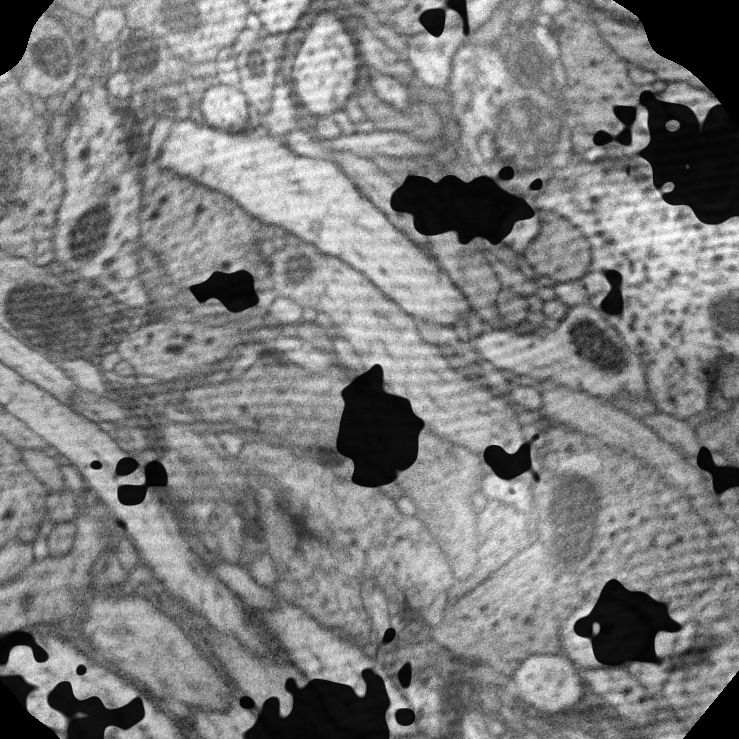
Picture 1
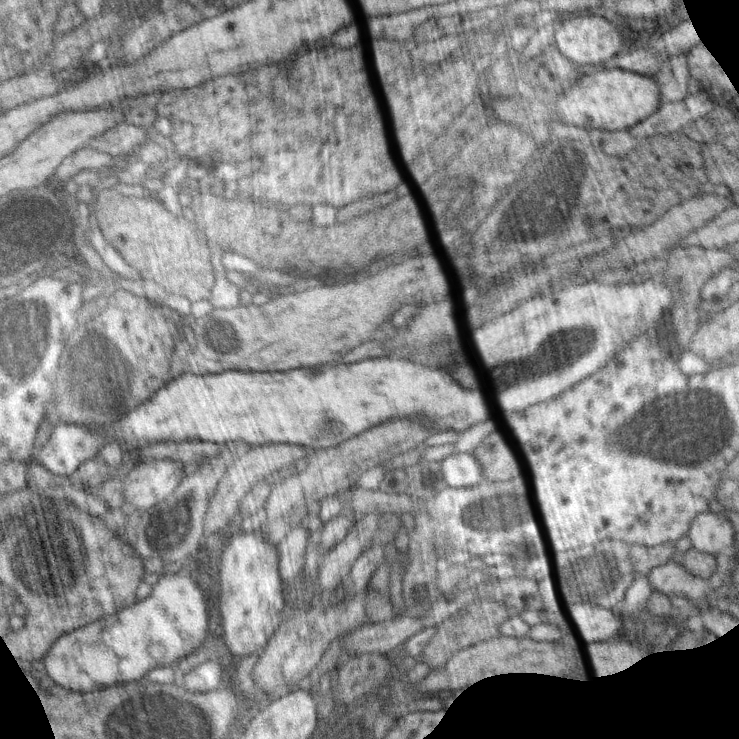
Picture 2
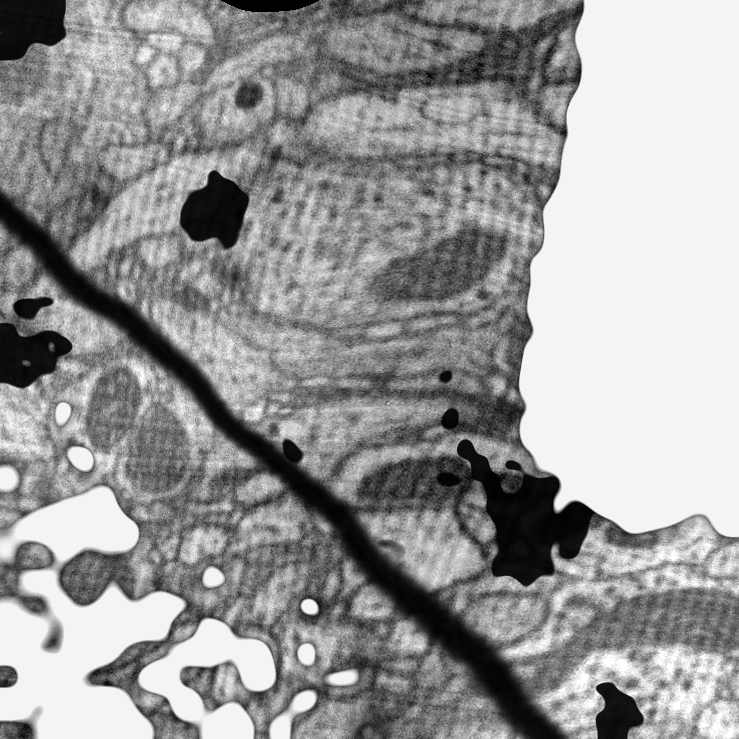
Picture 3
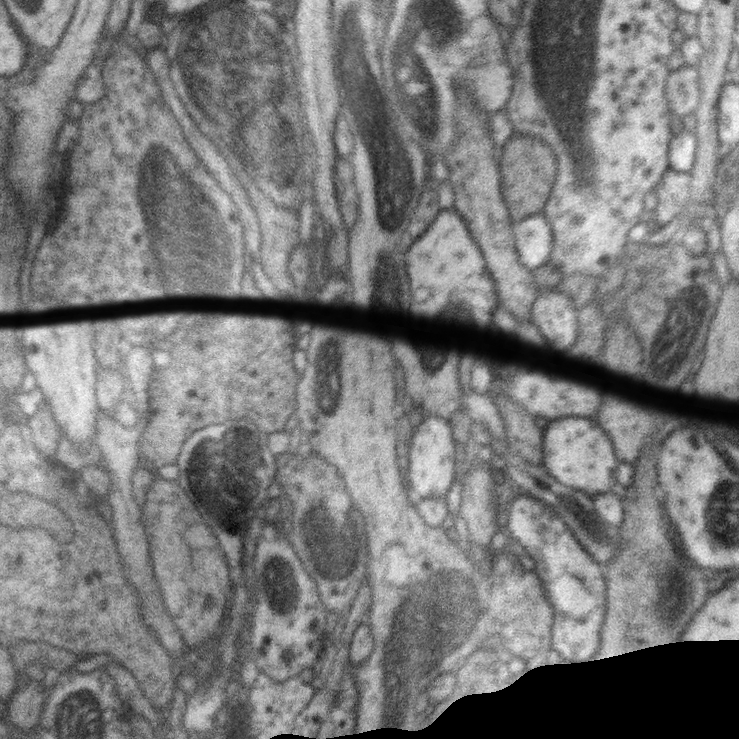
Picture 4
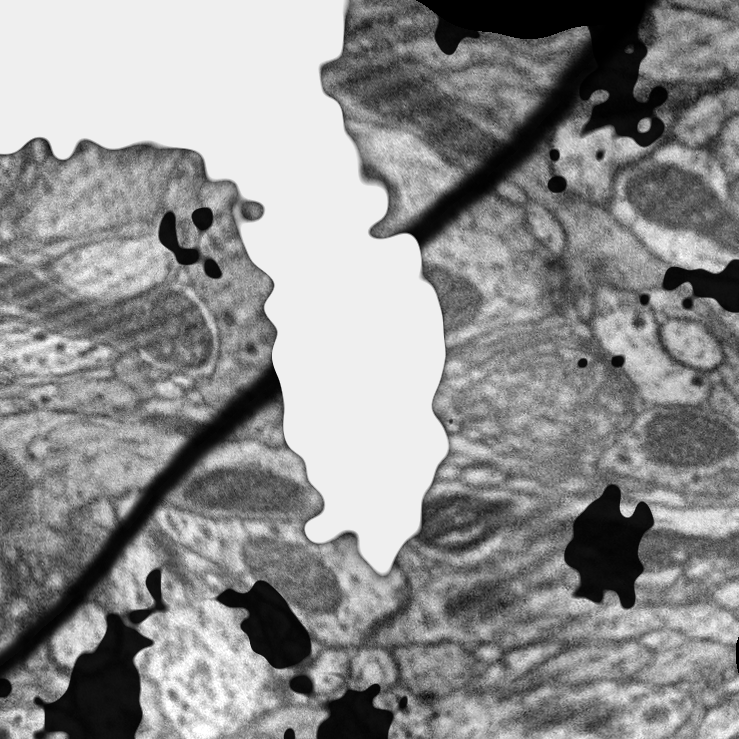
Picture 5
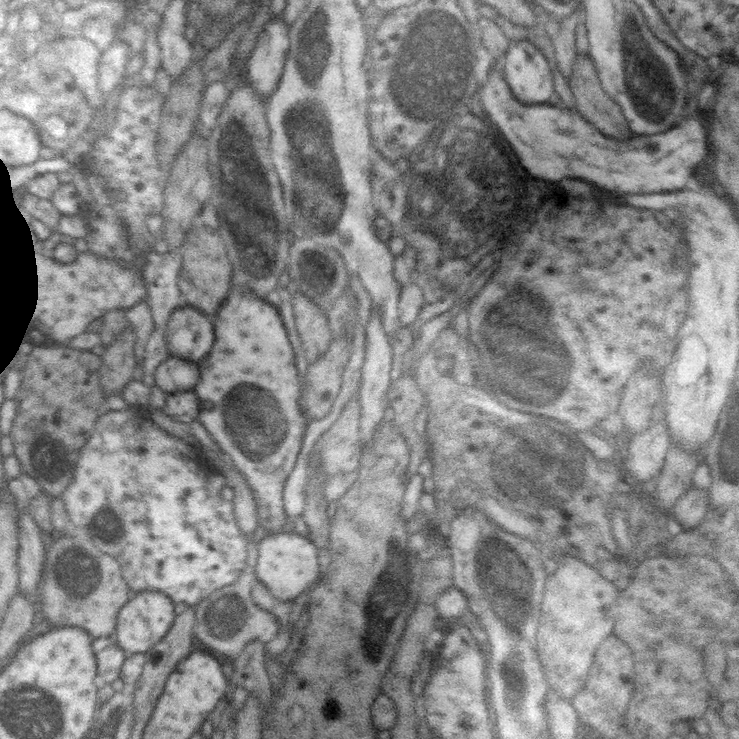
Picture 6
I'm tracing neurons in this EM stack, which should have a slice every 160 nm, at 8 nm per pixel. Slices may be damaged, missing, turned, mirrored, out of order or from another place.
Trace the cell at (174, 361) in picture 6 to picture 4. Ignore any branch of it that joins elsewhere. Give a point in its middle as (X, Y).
(553, 313)

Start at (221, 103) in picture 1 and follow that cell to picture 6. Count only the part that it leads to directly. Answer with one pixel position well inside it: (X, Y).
(286, 565)

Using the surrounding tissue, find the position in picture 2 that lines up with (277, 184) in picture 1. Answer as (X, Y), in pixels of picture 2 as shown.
(206, 412)

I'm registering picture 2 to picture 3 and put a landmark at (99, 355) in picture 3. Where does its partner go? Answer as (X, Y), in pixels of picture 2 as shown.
(5, 291)

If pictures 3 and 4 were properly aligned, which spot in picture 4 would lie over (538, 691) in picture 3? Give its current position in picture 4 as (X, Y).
(607, 152)

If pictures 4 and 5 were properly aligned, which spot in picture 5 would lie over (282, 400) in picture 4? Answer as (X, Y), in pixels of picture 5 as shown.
(222, 391)

